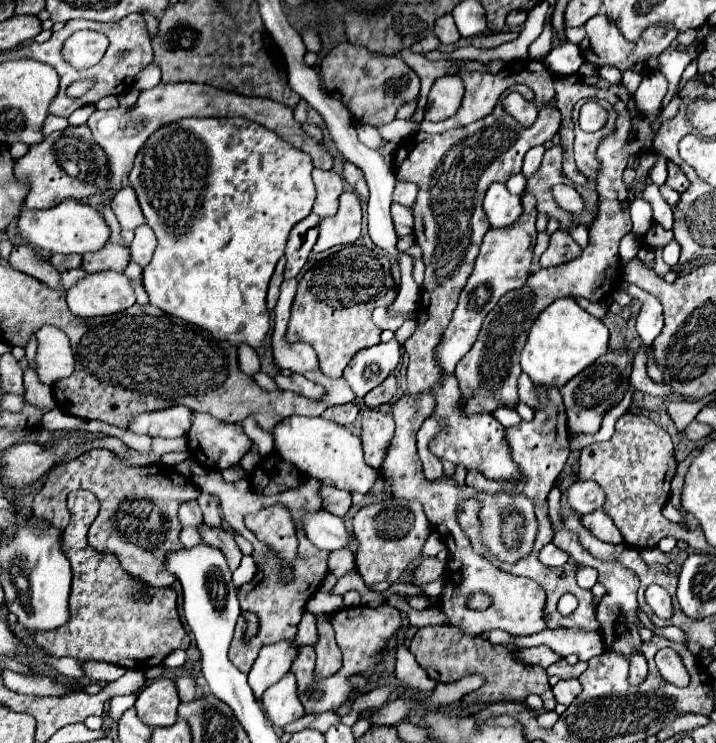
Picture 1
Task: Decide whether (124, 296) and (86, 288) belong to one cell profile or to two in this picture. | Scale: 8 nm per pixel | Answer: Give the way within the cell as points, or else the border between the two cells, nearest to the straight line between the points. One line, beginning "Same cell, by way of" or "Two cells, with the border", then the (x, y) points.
Same cell, by way of (108, 282)

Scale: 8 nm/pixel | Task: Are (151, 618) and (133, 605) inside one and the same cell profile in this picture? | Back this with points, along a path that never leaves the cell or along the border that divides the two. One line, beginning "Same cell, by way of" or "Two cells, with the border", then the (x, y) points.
Same cell, by way of (140, 614)

